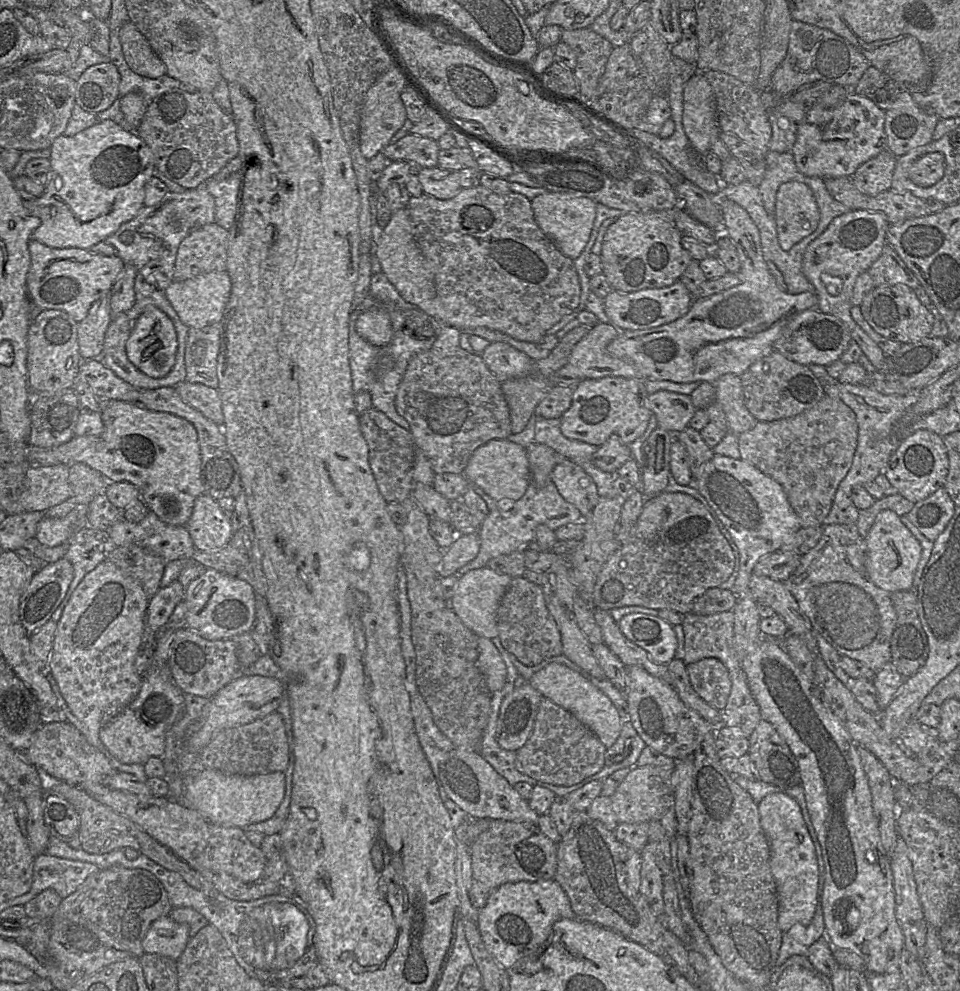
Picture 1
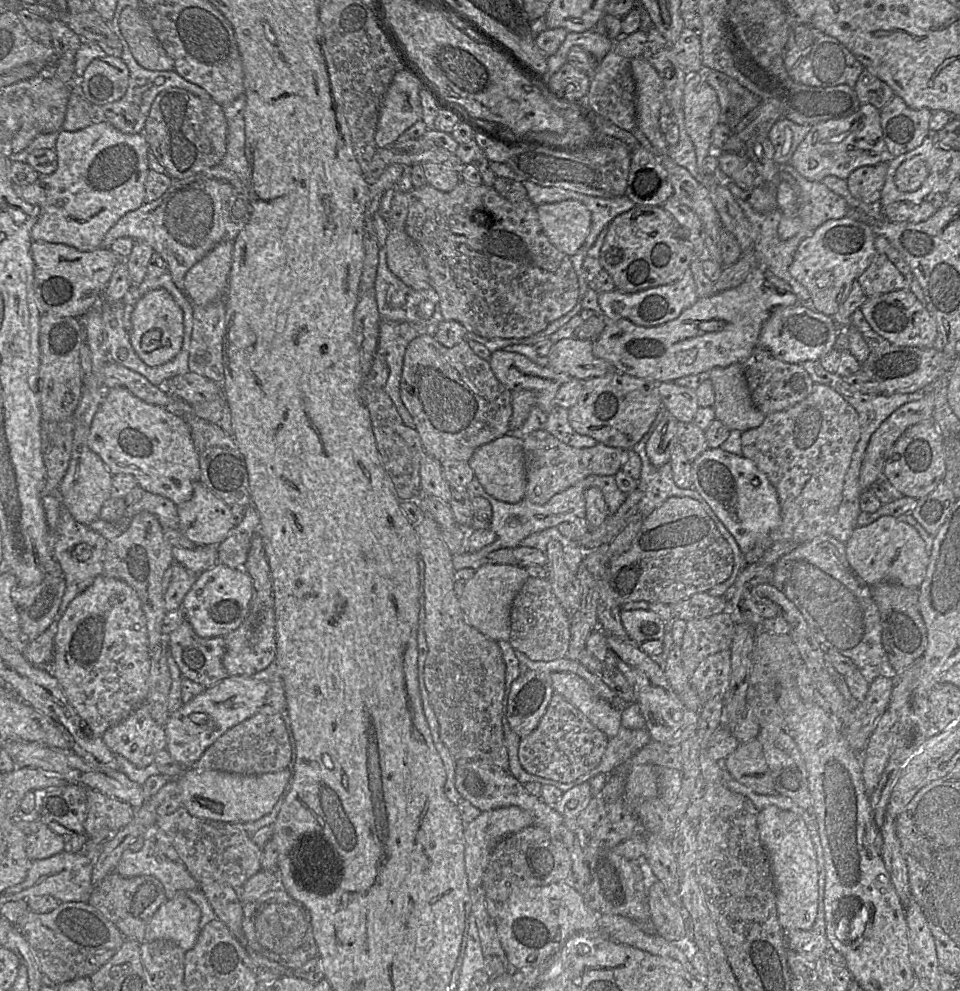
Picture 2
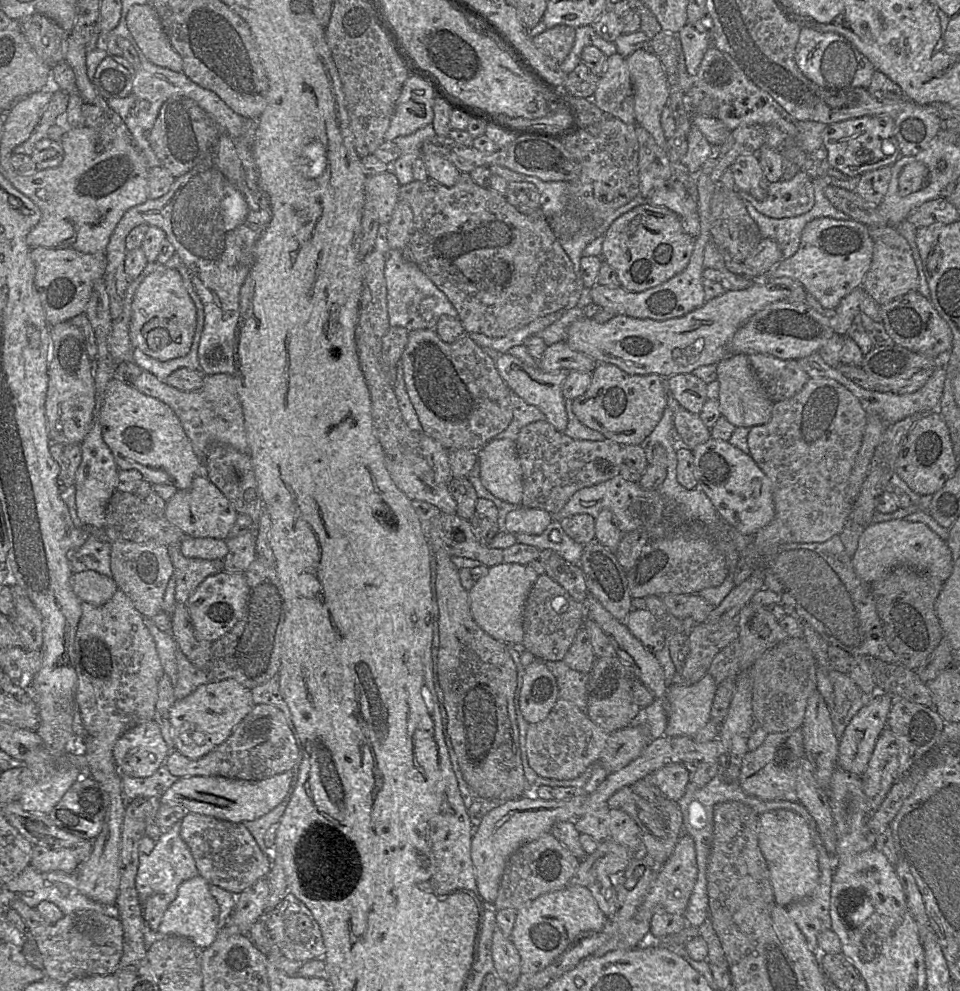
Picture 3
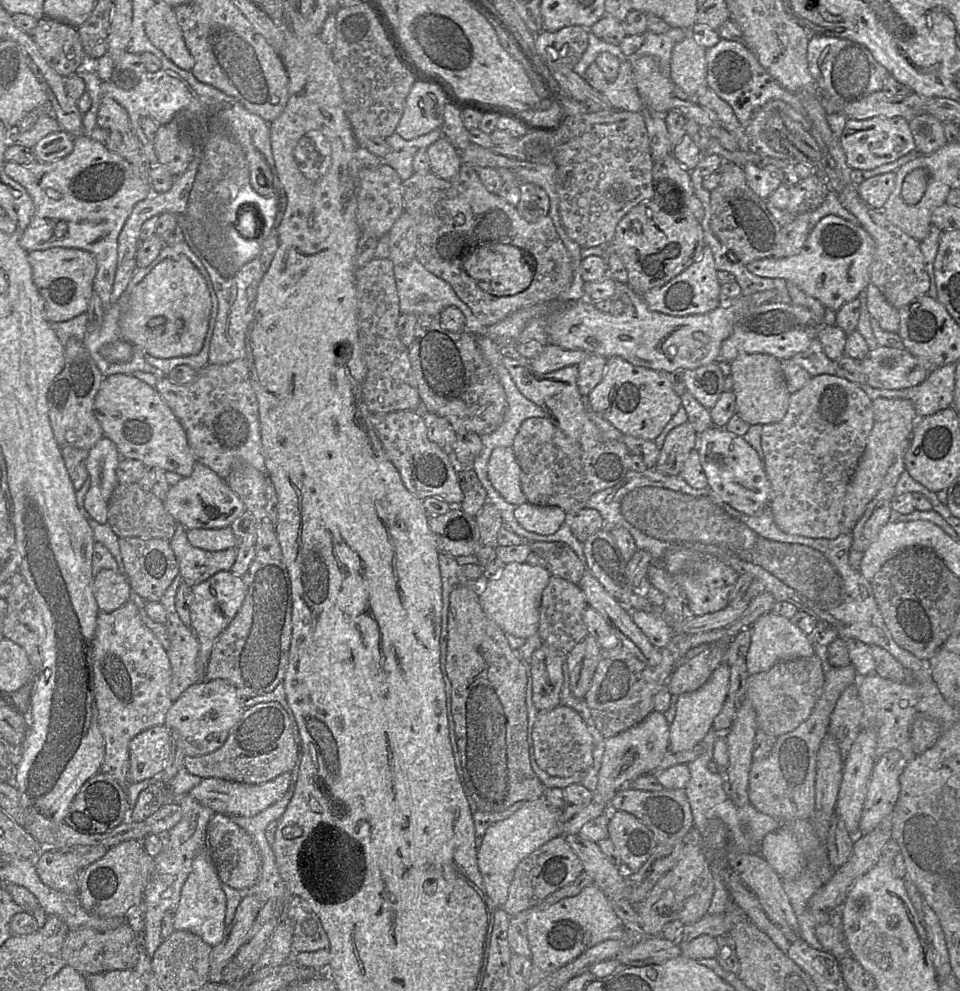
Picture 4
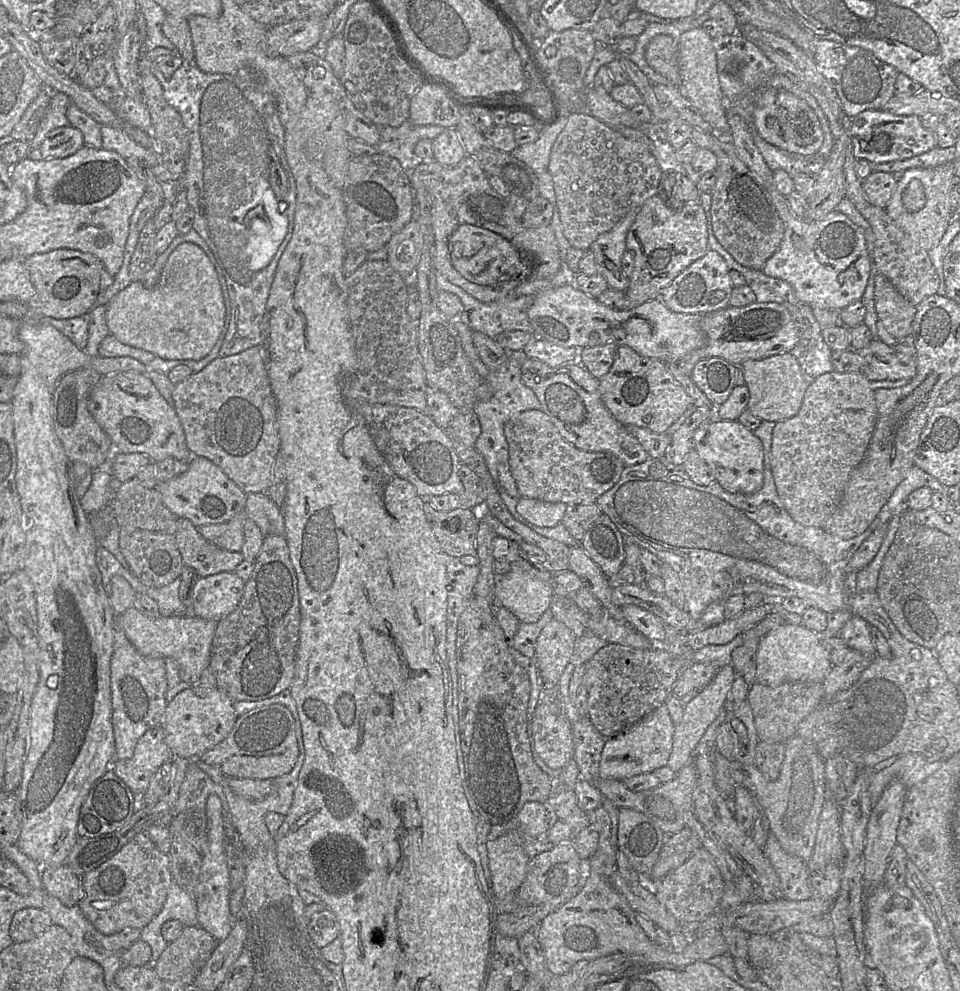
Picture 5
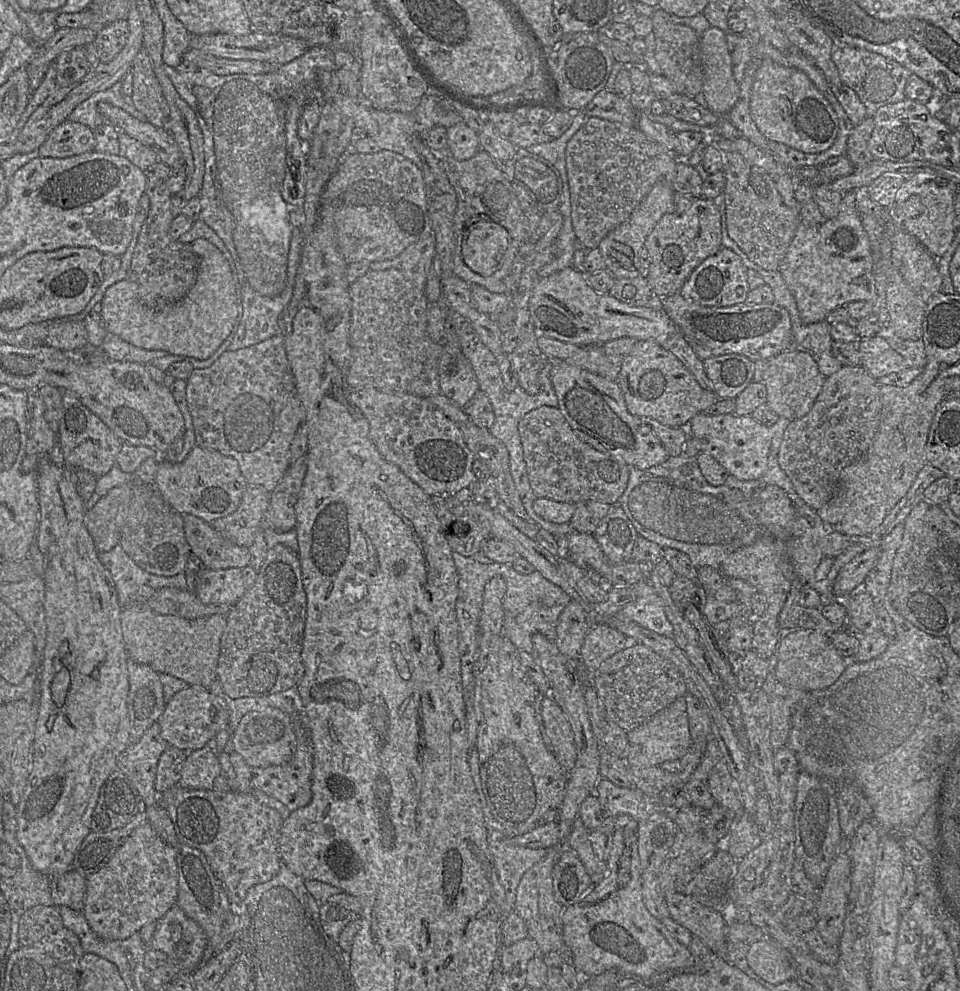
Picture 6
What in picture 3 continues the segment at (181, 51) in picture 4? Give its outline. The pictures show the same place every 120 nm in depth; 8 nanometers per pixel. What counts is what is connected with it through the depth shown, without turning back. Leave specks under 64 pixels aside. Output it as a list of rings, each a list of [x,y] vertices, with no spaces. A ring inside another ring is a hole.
[[[150,3],[133,5],[126,15],[127,28],[135,40],[138,49],[154,65],[168,68],[174,72],[183,72],[181,56],[172,47],[164,31],[158,13]]]

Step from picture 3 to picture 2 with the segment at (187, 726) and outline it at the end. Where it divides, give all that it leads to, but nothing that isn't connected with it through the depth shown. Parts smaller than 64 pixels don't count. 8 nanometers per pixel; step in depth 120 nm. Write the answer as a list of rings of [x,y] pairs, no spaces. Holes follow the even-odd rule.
[[[227,676],[206,688],[170,714],[165,725],[166,750],[185,770],[191,768],[218,738],[266,704],[268,691],[269,685],[265,681],[251,676]]]

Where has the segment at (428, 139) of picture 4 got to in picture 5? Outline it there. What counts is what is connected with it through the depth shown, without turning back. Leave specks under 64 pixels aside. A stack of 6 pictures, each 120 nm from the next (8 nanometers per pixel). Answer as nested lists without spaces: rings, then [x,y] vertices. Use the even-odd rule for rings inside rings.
[[[409,120],[398,127],[379,127],[380,141],[376,148],[377,153],[397,159],[407,175],[411,175],[418,164],[415,155],[415,146],[422,139],[435,139],[446,128],[437,125],[417,126]]]

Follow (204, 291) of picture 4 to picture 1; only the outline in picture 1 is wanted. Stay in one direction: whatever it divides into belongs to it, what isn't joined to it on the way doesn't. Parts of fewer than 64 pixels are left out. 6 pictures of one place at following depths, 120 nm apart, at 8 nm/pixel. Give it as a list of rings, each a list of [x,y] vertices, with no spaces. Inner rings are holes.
[[[148,306],[136,320],[126,341],[128,359],[144,374],[162,378],[172,369],[177,352],[177,334],[172,320],[156,306]]]

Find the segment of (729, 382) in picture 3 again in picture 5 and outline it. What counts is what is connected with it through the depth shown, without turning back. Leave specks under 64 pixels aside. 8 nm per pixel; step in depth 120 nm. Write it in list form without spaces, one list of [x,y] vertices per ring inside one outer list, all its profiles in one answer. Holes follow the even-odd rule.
[[[790,352],[769,356],[760,360],[747,360],[742,363],[745,385],[749,388],[750,398],[747,409],[763,421],[782,421],[795,416],[803,402],[809,384],[803,376],[803,369],[797,358]]]

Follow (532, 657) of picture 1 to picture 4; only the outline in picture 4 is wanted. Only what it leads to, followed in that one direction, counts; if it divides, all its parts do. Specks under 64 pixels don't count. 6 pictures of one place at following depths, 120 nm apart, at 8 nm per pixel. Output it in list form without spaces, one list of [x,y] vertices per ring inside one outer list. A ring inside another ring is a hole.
[[[552,576],[543,590],[539,607],[537,634],[542,644],[568,654],[579,642],[588,636],[585,624],[586,598],[579,585],[563,578]]]

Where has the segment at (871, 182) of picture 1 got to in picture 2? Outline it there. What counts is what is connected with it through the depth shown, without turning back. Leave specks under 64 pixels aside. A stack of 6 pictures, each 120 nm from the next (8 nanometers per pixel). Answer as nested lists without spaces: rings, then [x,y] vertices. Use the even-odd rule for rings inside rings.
[[[888,158],[875,165],[854,170],[847,180],[851,195],[865,204],[878,203],[885,183]]]

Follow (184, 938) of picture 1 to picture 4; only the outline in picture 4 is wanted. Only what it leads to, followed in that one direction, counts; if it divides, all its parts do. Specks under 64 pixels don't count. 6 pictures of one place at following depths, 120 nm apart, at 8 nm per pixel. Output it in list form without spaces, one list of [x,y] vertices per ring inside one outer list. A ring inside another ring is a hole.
[[[207,847],[200,848],[193,861],[192,871],[186,879],[179,904],[173,912],[175,930],[186,930],[198,935],[211,947],[218,945],[225,936],[226,895],[222,882]]]

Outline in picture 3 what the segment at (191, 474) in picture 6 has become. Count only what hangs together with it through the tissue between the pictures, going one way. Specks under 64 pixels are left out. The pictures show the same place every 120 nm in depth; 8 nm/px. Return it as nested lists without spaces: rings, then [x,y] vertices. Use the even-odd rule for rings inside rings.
[[[199,472],[193,477],[189,488],[177,490],[166,502],[162,515],[168,522],[180,529],[185,535],[184,537],[226,540],[238,513],[207,476],[203,472]]]

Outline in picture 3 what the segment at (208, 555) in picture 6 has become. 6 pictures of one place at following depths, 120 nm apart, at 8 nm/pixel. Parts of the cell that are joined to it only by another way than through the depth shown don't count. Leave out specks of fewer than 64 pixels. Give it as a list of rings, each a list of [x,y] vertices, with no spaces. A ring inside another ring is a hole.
[[[178,545],[168,546],[175,578],[175,601],[186,604],[190,595],[208,576],[224,571],[223,560],[204,560],[187,558],[182,555]]]

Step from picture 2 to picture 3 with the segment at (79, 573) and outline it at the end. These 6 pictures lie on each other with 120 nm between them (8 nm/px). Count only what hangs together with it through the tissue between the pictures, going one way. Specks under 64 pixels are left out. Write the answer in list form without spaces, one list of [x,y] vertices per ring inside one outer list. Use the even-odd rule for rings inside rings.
[[[90,536],[77,550],[68,553],[71,570],[74,573],[95,571],[111,576],[110,542]]]

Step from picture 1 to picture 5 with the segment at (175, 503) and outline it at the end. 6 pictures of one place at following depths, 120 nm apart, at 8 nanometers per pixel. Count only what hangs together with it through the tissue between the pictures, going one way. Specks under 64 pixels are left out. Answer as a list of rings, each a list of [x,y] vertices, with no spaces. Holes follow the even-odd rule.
[[[129,370],[103,375],[90,395],[88,410],[111,439],[115,451],[143,453],[153,462],[158,462],[168,457],[175,460],[190,460],[192,457],[187,448],[185,433],[174,406],[167,402],[152,380],[144,373]]]

